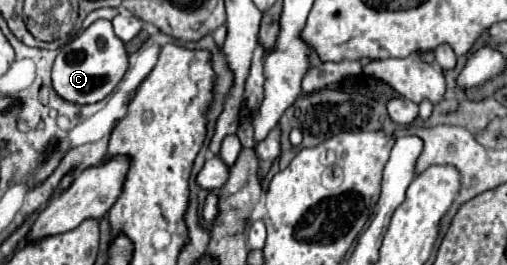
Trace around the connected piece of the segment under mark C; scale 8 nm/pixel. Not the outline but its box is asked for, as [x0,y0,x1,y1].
[53,19,129,105]

